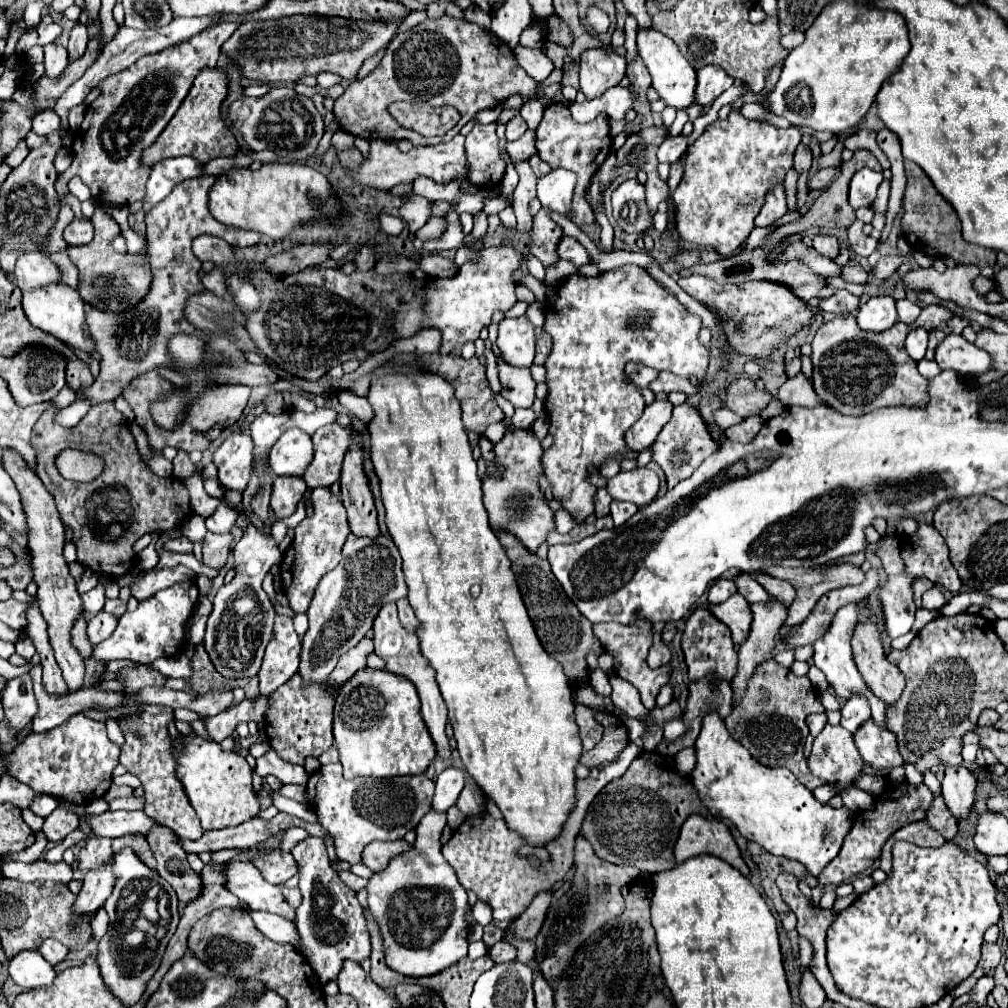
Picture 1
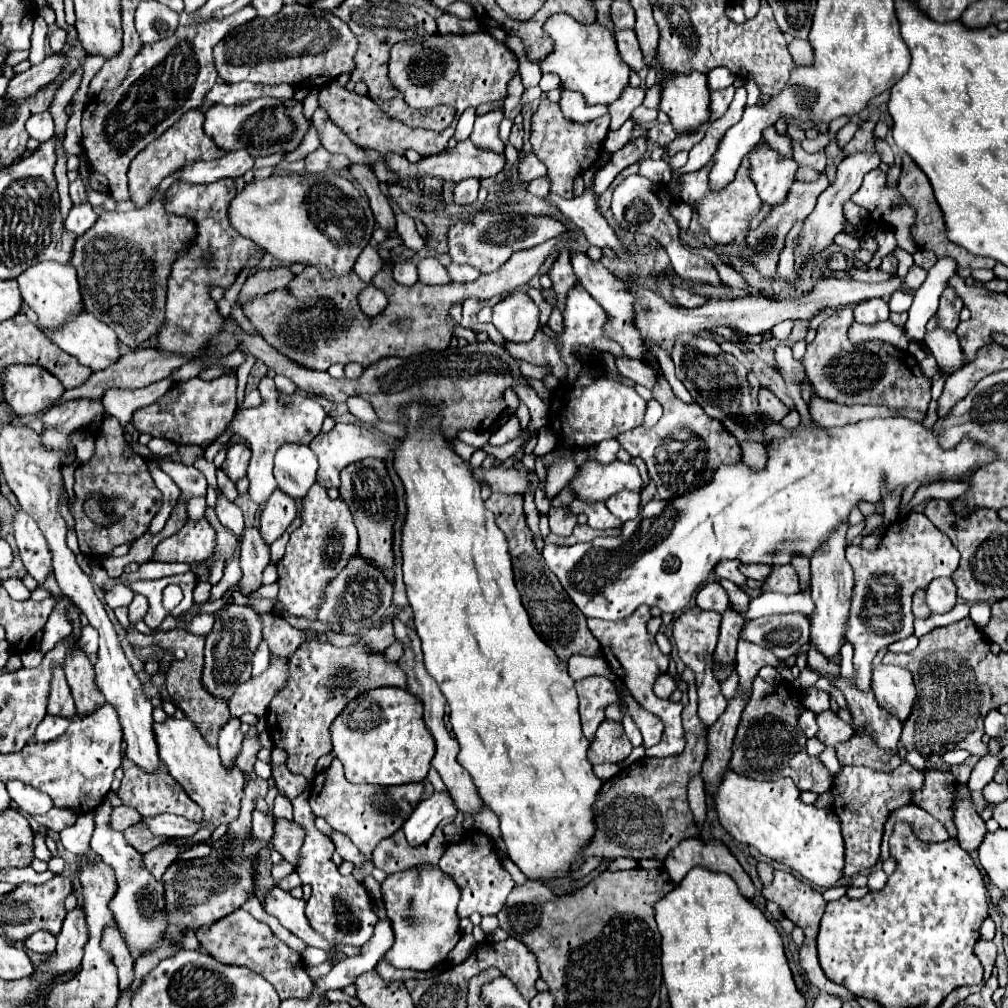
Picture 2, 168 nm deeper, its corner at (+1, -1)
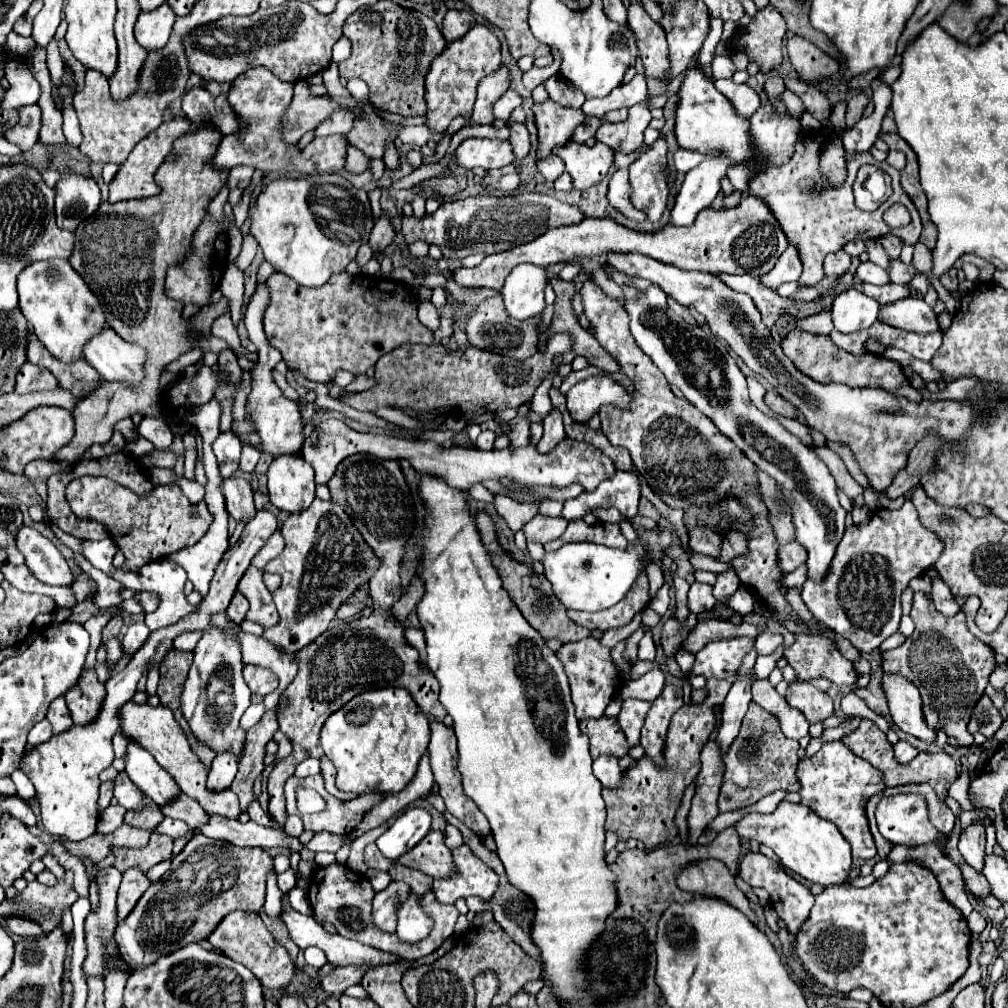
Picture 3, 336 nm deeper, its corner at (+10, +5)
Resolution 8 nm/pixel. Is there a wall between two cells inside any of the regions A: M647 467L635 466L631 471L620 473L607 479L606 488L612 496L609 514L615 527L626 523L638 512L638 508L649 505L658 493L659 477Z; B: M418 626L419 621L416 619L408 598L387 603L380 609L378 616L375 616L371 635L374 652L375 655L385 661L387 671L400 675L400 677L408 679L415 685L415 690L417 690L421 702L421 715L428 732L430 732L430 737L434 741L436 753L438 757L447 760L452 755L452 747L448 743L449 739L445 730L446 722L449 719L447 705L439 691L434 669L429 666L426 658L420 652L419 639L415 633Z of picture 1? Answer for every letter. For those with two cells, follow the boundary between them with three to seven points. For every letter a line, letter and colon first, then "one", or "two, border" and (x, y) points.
A: two, border (613, 500), (628, 500), (638, 507)
B: two, border (395, 601), (399, 622), (408, 630), (414, 632)

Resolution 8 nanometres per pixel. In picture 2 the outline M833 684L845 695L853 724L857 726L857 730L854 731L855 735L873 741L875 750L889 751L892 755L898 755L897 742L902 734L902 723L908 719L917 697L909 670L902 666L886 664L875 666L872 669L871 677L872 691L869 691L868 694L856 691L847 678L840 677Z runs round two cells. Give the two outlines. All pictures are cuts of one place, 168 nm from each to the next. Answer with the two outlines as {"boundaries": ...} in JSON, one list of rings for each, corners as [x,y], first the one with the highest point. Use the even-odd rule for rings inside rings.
{"boundaries":[[[[879,664],[872,669],[871,686],[877,705],[904,723],[917,697],[909,670]]],[[[843,677],[833,684],[845,695],[853,724],[857,726],[855,735],[873,741],[875,750],[898,755],[897,742],[902,734],[902,722],[877,705],[873,691],[862,694],[850,685],[849,679]]]]}

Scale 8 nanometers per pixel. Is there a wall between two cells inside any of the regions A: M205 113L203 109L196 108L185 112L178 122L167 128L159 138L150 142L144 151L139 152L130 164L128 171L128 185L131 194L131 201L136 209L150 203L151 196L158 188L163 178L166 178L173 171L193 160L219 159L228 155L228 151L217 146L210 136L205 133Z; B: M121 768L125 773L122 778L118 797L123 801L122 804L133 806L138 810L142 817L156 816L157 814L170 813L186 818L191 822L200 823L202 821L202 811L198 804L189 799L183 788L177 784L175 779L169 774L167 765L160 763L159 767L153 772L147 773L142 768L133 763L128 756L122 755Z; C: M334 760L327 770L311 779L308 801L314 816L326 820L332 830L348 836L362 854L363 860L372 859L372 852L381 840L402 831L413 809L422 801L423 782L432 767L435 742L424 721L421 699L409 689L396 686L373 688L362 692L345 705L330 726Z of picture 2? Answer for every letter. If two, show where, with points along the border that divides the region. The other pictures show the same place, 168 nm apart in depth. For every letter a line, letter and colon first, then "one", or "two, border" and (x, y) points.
A: one
B: one
C: two, border (334, 757), (340, 761), (343, 774), (351, 783), (389, 786), (410, 781), (421, 782)

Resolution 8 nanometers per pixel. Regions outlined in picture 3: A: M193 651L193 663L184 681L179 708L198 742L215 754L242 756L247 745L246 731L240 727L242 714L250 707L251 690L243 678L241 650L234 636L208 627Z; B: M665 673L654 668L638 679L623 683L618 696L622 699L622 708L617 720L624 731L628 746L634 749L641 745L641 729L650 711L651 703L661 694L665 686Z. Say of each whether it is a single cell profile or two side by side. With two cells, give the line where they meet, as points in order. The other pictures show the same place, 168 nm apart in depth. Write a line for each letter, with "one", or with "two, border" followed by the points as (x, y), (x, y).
A: one
B: two, border (622, 700), (634, 698), (651, 702)

